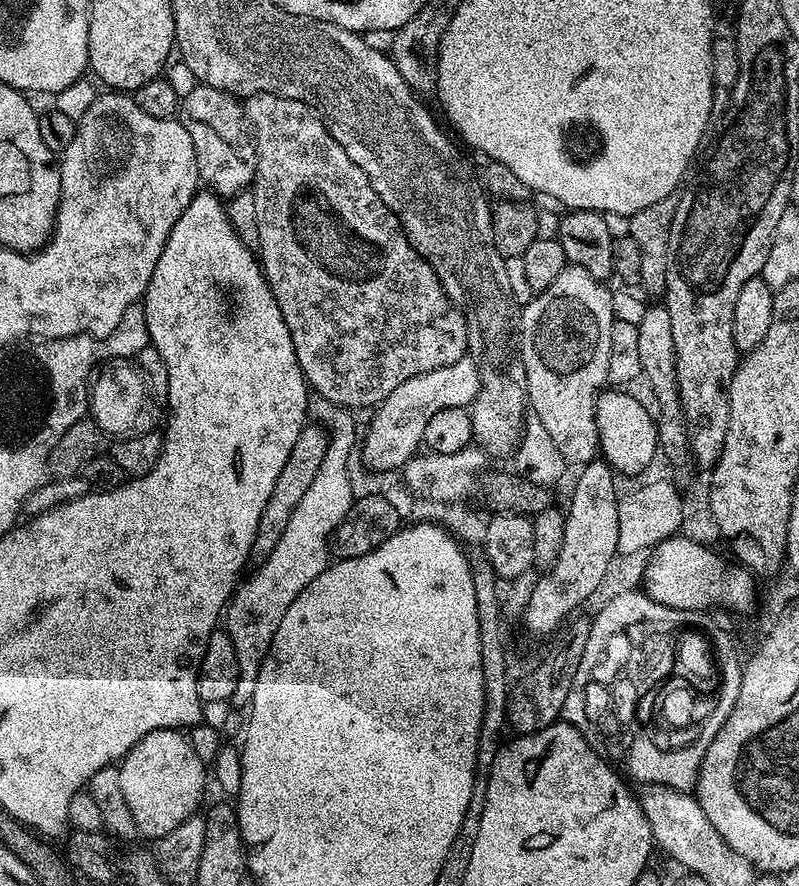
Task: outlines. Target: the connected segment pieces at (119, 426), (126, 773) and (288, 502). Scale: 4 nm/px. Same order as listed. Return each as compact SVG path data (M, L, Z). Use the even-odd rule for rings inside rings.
M117 358L106 360L99 365L90 381L90 416L91 419L95 420L98 427L104 431L105 437L123 438L157 431L158 425L156 423L159 420L161 423L162 408L161 405L154 402L139 367L131 359Z
M175 728L154 730L142 738L134 747L124 755L118 764L122 778L122 795L126 798L126 806L130 806L130 814L134 814L137 833L142 837L149 836L152 842L160 837L170 834L174 826L182 826L186 818L197 815L200 799L204 796L204 768L205 761L194 754L194 746L188 741L183 731Z
M305 423L302 434L298 434L298 442L294 442L294 450L290 450L290 458L286 458L286 466L282 466L282 474L278 474L278 482L274 482L274 491L266 502L266 510L262 510L262 518L258 520L258 534L254 534L254 546L248 555L248 564L255 566L266 562L278 546L286 525L290 522L290 514L298 507L298 502L306 495L306 490L314 483L318 469L322 467L322 460L326 458L328 446L327 428L315 423Z

